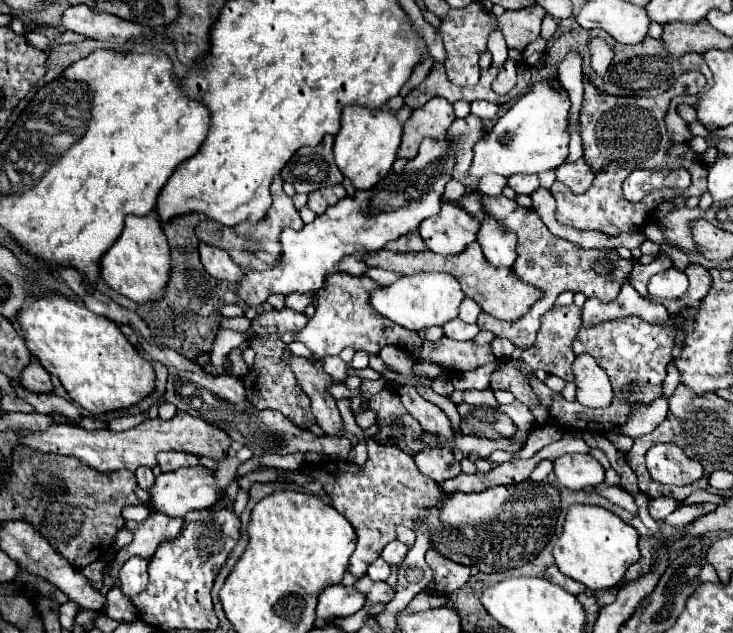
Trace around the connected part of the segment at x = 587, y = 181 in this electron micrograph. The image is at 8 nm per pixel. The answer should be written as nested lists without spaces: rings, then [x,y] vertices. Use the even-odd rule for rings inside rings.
[[[583,159],[575,163],[565,161],[555,169],[555,173],[557,173],[557,181],[565,183],[573,193],[585,193],[593,183],[593,173]]]

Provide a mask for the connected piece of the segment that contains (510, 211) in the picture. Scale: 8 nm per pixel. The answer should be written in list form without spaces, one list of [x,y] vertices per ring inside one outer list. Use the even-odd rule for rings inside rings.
[[[469,193],[469,195],[463,195],[459,201],[455,201],[455,205],[465,209],[477,221],[483,221],[485,217],[493,217],[503,227],[515,231],[517,237],[519,237],[517,239],[519,257],[517,257],[515,265],[513,265],[513,271],[523,283],[529,283],[535,289],[543,291],[543,297],[537,299],[537,303],[531,305],[531,309],[517,321],[501,321],[501,319],[495,319],[489,313],[481,311],[479,319],[477,319],[479,327],[487,329],[487,331],[493,331],[497,337],[511,339],[515,345],[533,345],[535,343],[537,331],[541,327],[541,317],[547,311],[553,309],[553,303],[555,303],[559,293],[573,291],[573,293],[583,293],[585,297],[595,297],[601,303],[613,303],[617,299],[617,295],[619,295],[619,289],[621,289],[623,281],[627,281],[627,277],[629,277],[629,273],[633,269],[633,261],[631,259],[621,259],[615,249],[611,249],[611,251],[609,249],[605,249],[605,251],[583,249],[583,247],[579,247],[579,245],[575,245],[571,241],[555,237],[545,227],[545,223],[541,221],[541,217],[533,209],[525,209],[525,207],[517,205],[517,201],[511,201],[507,197],[487,197],[487,195],[479,195],[479,193]],[[603,259],[613,265],[613,271],[609,271],[605,275],[599,275],[593,269],[593,263],[603,261]]]

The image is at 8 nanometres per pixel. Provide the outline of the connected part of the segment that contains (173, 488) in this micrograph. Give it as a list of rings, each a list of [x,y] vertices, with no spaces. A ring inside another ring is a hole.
[[[225,455],[223,459],[217,461],[217,467],[185,467],[185,469],[177,469],[171,473],[161,473],[155,479],[155,489],[151,489],[151,507],[159,513],[167,513],[169,517],[185,517],[189,511],[201,511],[201,509],[209,509],[213,507],[223,491],[237,479],[237,469],[239,469],[239,459],[237,457],[229,457]]]

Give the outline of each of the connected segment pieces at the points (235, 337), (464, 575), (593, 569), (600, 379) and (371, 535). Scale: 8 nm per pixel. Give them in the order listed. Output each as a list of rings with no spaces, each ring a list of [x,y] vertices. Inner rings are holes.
[[[219,329],[217,337],[213,344],[213,350],[210,353],[210,364],[203,369],[212,376],[222,375],[224,373],[223,360],[225,356],[234,348],[240,346],[247,340],[245,333],[232,331],[230,329]],[[226,330],[226,331],[221,331]]]
[[[435,549],[427,551],[425,561],[433,571],[433,579],[427,585],[427,589],[431,589],[431,591],[451,593],[451,591],[457,591],[459,587],[463,587],[469,579],[469,567],[467,565],[459,565],[459,563],[443,557]]]
[[[571,505],[565,517],[563,533],[553,547],[555,565],[571,579],[581,581],[591,591],[607,589],[617,585],[629,565],[639,561],[639,535],[637,531],[621,521],[615,513],[595,505]]]
[[[589,353],[577,355],[573,363],[573,375],[577,383],[577,401],[589,407],[607,407],[613,399],[613,389],[605,369],[599,367]]]
[[[369,439],[367,449],[369,457],[363,467],[357,467],[349,461],[321,461],[317,465],[301,467],[303,473],[313,475],[317,481],[323,483],[333,507],[353,525],[357,544],[349,561],[349,573],[357,579],[367,575],[369,563],[373,563],[375,557],[381,555],[383,547],[389,541],[396,539],[397,525],[413,529],[415,517],[423,517],[421,513],[423,509],[427,509],[427,505],[439,505],[437,483],[419,473],[413,457],[393,445],[375,443],[373,439]]]

